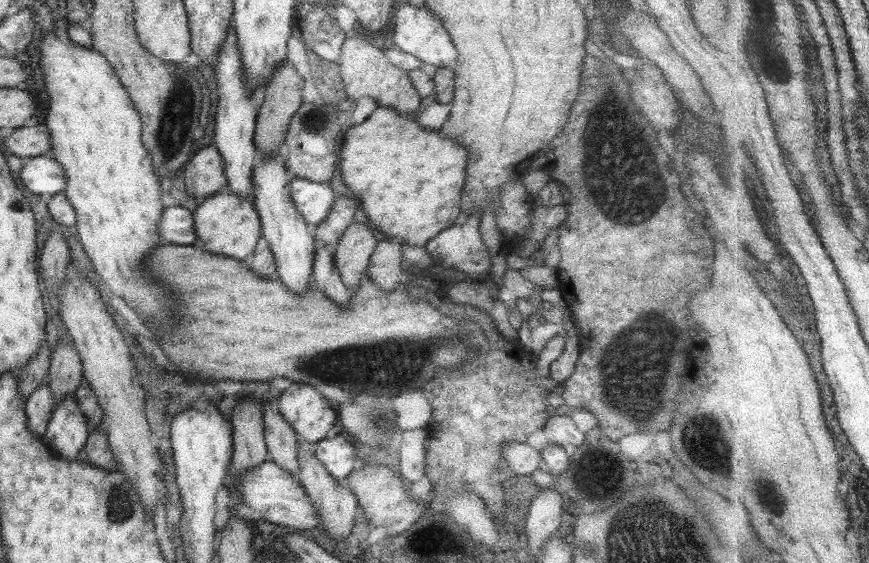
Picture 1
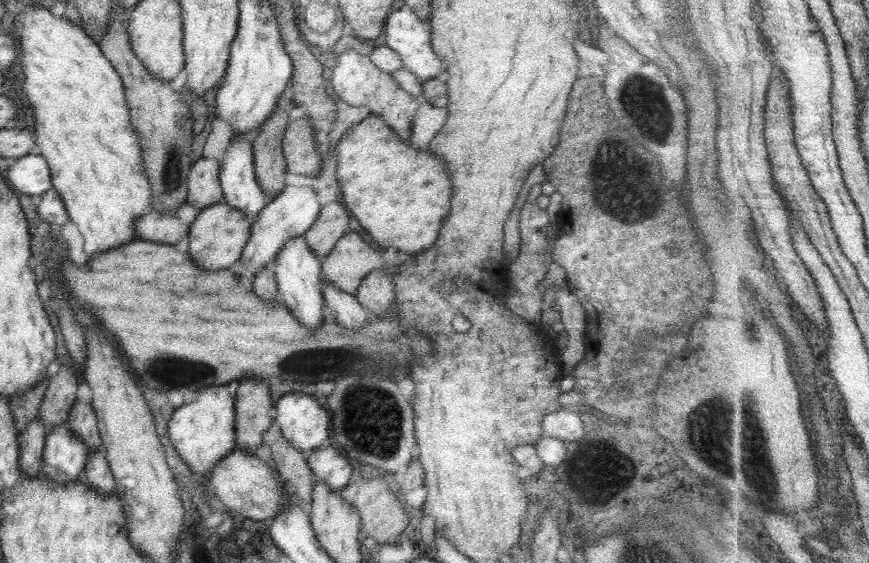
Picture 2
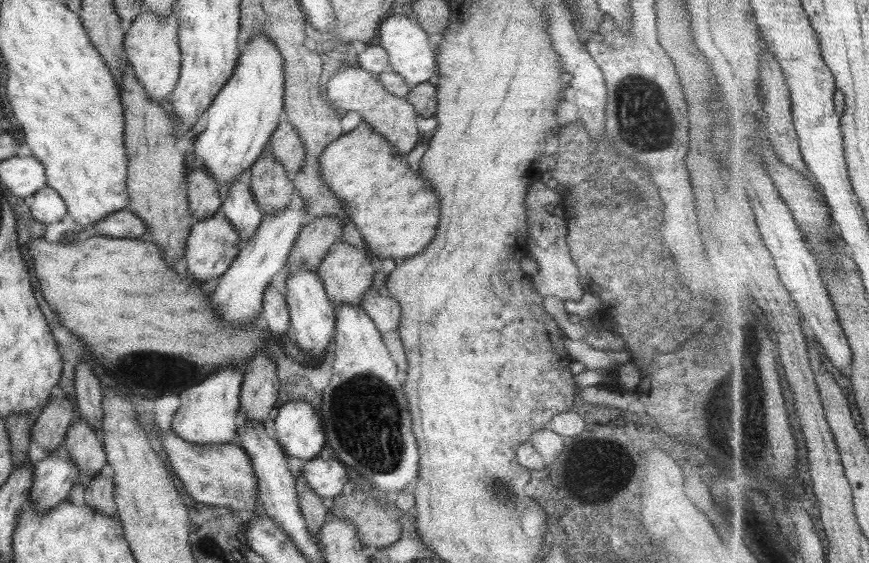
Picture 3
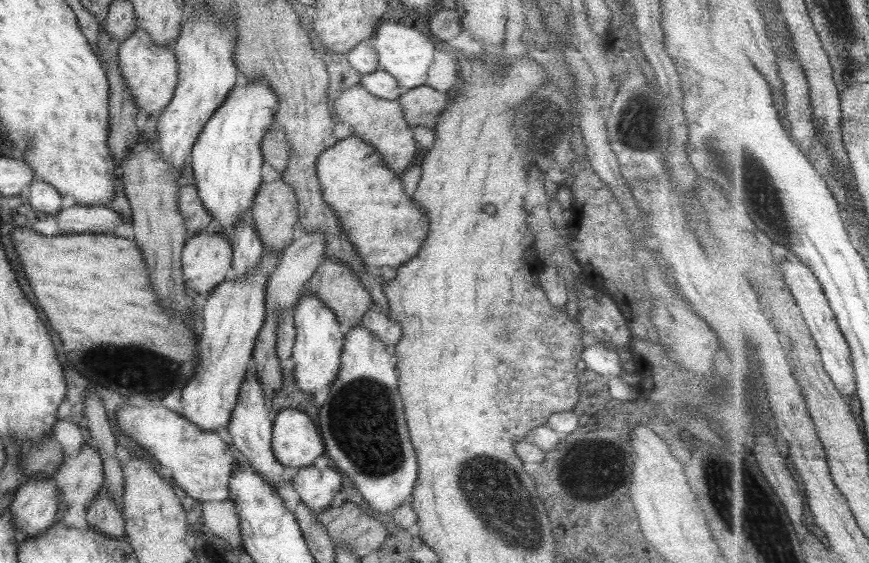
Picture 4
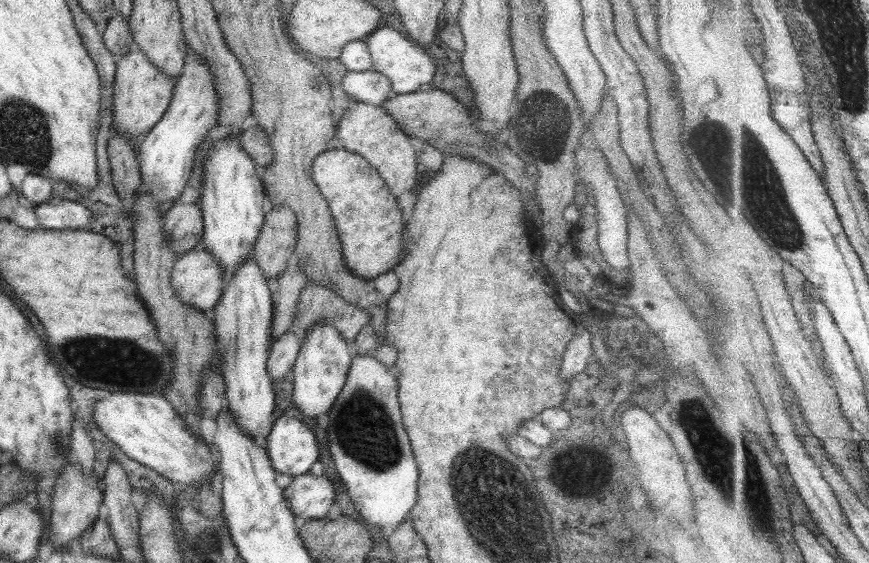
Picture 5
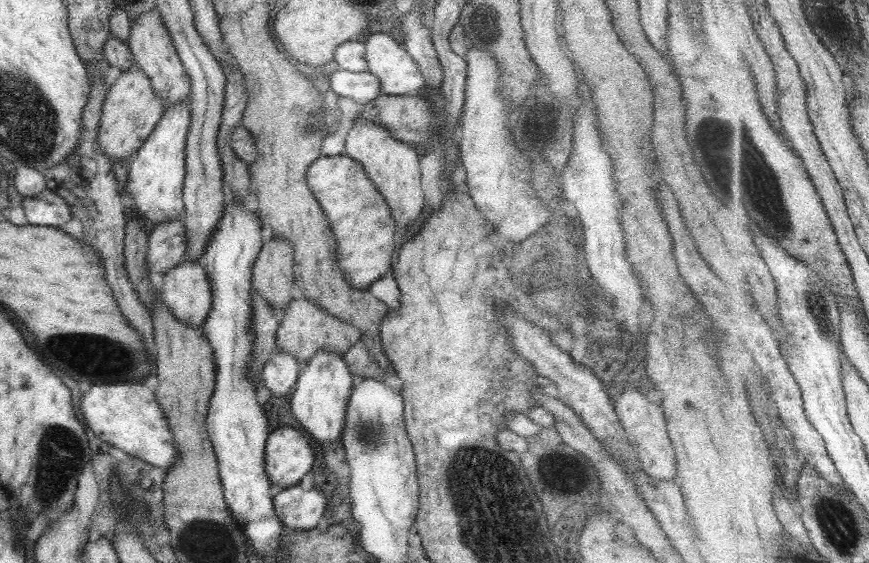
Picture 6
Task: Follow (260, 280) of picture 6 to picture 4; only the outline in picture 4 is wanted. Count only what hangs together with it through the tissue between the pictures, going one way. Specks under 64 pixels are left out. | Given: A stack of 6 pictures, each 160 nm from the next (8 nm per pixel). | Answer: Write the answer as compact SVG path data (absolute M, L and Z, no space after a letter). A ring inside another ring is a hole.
M280 179L260 185L249 218L264 250L280 252L292 241L292 228L298 219L296 206L293 189Z

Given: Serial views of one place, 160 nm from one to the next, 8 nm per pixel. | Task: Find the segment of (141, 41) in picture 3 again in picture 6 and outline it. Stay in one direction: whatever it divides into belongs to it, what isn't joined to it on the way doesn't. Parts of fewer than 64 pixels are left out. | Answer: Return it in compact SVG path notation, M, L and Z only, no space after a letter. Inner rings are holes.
M135 68L121 71L107 90L101 101L100 119L97 131L99 150L112 160L123 160L137 152L157 121L163 114L161 99L151 90L145 73Z

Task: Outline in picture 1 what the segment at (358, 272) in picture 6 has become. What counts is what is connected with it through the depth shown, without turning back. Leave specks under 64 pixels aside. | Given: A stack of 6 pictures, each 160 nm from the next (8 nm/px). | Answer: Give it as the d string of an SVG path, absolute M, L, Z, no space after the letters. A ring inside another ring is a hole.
M386 106L375 107L375 110L363 121L361 124L349 127L342 135L337 146L337 156L339 164L337 164L337 170L339 170L339 176L343 180L343 184L351 190L354 200L358 203L358 207L361 208L363 214L367 216L369 224L378 230L381 234L388 239L399 238L405 246L424 246L426 242L429 242L431 238L437 236L443 228L449 228L453 224L453 220L457 218L459 214L459 194L461 194L461 186L463 186L463 172L465 172L466 152L460 145L451 140L445 138L438 130L425 130L421 128L416 121L415 114L408 114L408 116L399 116L392 108Z

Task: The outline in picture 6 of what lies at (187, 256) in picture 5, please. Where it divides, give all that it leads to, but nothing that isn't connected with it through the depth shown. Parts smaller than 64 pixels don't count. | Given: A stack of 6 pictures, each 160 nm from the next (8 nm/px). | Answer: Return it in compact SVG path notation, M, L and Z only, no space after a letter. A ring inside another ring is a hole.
M183 261L164 273L158 298L183 326L201 326L211 306L207 275L198 262Z

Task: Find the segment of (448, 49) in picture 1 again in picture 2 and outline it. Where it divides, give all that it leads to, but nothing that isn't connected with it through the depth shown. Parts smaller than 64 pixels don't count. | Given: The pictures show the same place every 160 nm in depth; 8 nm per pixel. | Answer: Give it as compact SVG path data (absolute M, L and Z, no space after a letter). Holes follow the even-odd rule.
M402 6L394 12L390 12L384 20L384 29L385 46L397 54L401 61L401 69L411 72L422 83L445 73L445 65L441 63L441 59L431 48L430 33L426 23L419 20L417 15L413 14L409 8Z

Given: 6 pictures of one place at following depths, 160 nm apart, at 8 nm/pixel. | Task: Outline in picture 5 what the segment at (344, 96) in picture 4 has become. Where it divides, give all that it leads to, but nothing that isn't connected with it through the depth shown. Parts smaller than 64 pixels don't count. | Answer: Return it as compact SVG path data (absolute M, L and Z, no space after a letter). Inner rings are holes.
M356 102L354 108L344 111L336 123L336 136L347 152L358 154L377 171L389 192L399 198L403 192L413 192L417 189L422 174L417 171L415 151L410 137L401 132L397 125L384 111L382 105L361 104Z

